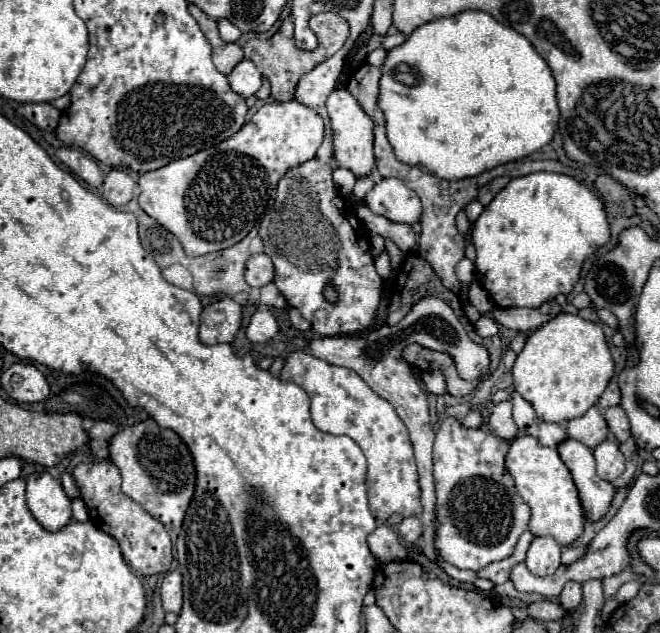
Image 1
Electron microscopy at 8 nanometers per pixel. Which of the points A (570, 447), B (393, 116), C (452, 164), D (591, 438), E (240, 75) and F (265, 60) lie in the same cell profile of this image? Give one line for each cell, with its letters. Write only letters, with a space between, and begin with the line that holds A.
A
B C
D
E
F

